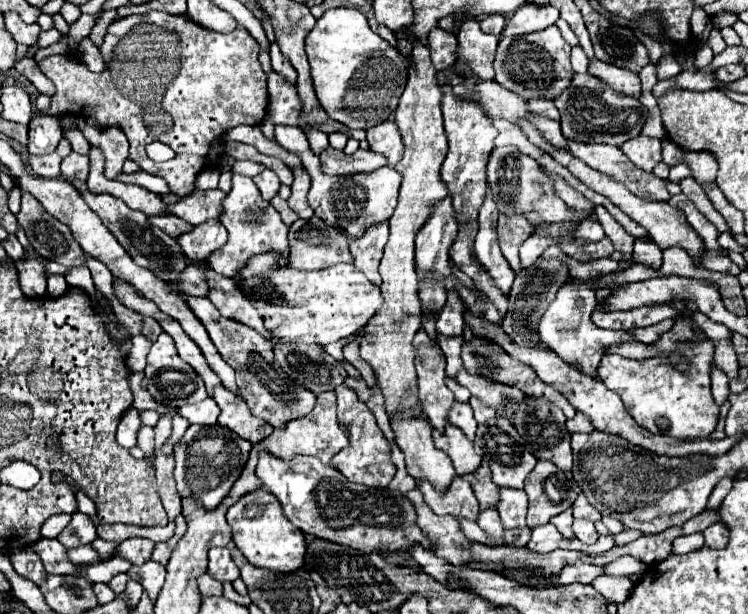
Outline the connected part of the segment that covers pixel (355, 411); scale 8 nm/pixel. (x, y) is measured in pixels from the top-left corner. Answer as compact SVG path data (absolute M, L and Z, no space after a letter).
M338 385L334 391L338 397L338 419L350 433L350 445L334 455L332 465L354 483L362 483L368 487L386 487L396 475L396 467L390 457L392 443L382 435L372 411L354 395L354 391L350 391L350 387Z

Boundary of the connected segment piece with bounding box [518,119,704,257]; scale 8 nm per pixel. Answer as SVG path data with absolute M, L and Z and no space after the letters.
M520 119L520 121L518 121L518 127L524 131L524 135L528 137L528 141L532 141L536 147L540 147L542 151L546 151L548 155L552 155L558 163L562 163L562 165L564 165L574 177L578 177L584 185L588 185L590 189L594 189L594 191L602 193L604 197L608 197L608 199L610 199L616 207L620 207L630 219L634 219L636 223L640 223L640 225L650 233L650 237L658 243L660 249L668 249L668 247L680 245L680 247L686 249L690 255L702 257L702 249L704 249L704 247L702 247L702 241L700 241L700 237L692 231L692 227L688 225L688 221L686 221L686 217L684 217L682 211L678 211L676 207L672 207L672 205L668 205L668 203L658 203L658 201L652 201L652 199L642 199L642 197L638 197L638 195L626 191L626 187L622 187L622 183L618 183L616 179L610 179L608 175L602 175L602 171L594 171L592 167L588 167L586 163L582 163L578 157L574 157L568 149L556 149L554 145L550 145L550 143L544 139L542 131L538 131L538 129L534 127L534 123L530 123L528 119Z

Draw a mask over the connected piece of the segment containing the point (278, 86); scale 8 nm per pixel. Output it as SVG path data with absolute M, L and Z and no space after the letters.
M270 73L268 77L268 93L270 93L270 105L268 105L268 119L274 125L296 125L298 113L300 113L300 99L292 85L284 83L282 77L276 73Z

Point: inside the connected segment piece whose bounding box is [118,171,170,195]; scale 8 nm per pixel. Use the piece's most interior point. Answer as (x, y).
(153, 183)

